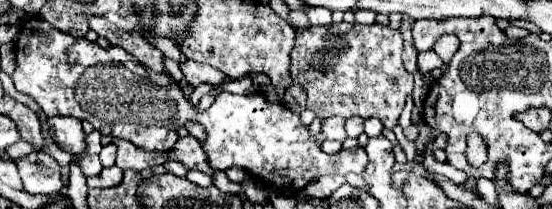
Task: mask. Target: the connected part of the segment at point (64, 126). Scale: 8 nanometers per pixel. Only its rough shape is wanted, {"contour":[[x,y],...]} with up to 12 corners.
{"contour":[[75,117],[47,119],[53,141],[71,155],[85,149]]}

